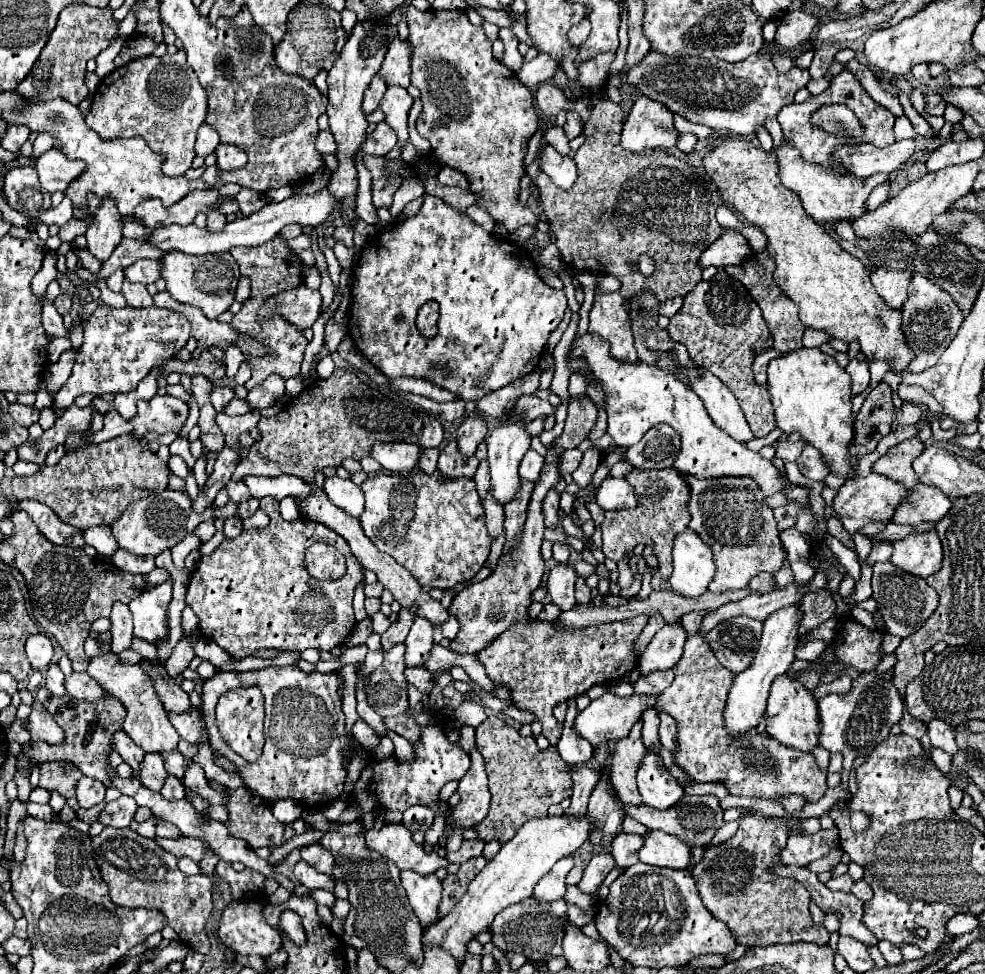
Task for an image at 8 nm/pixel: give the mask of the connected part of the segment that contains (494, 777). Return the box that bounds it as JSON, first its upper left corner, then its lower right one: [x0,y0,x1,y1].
[474,715,572,843]

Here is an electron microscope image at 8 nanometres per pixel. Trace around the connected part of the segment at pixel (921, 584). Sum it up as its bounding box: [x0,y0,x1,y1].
[872,561,938,639]

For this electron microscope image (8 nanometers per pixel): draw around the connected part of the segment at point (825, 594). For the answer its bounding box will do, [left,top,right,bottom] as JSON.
[800,589,836,637]

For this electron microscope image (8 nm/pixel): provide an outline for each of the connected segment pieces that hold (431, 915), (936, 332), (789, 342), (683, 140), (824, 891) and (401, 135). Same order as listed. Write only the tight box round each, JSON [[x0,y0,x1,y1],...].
[[400,871,442,929],[902,271,964,373],[724,251,804,353],[678,133,698,153],[770,863,878,947],[380,87,412,161]]

